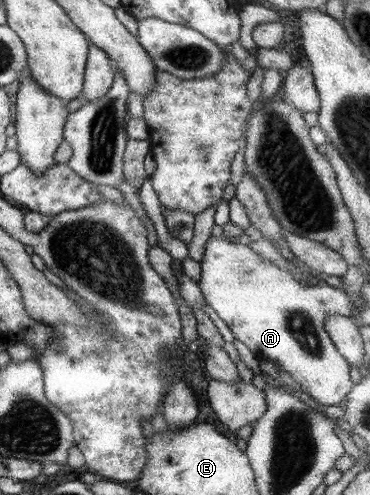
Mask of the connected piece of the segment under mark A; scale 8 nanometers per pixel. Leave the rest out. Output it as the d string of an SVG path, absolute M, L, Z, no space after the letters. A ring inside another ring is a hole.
M209 236L199 260L197 286L213 313L227 325L233 338L244 343L257 360L275 360L289 373L302 392L325 406L338 406L351 389L349 365L323 330L328 314L351 317L353 305L343 289L320 282L305 288L290 272L283 271L229 237Z

